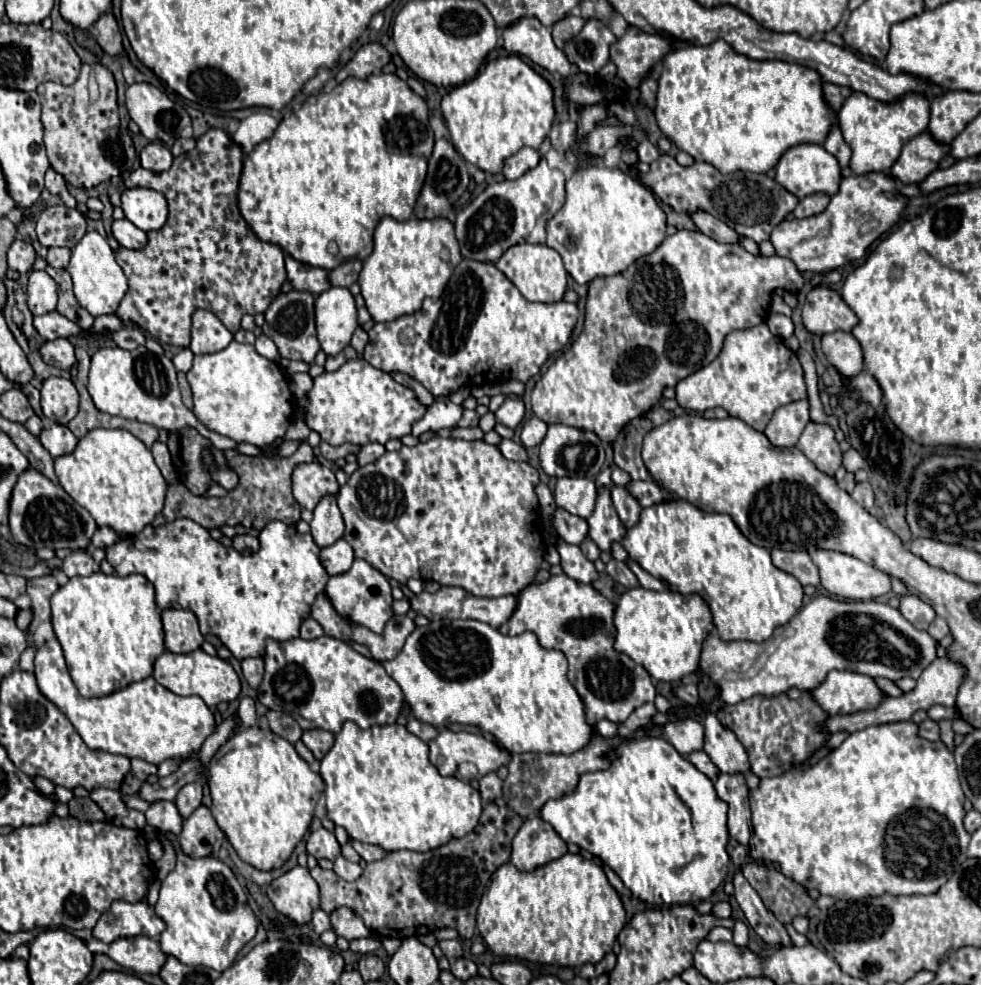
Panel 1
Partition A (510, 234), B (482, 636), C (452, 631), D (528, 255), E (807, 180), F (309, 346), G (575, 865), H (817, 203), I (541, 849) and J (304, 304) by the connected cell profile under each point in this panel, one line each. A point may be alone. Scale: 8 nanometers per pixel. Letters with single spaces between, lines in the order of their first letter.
A
B C
D
E
F J
G
H
I

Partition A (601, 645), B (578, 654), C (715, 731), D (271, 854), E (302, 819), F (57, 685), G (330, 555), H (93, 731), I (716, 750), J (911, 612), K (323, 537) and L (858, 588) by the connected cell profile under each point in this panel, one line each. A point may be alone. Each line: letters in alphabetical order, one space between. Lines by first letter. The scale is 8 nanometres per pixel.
A B
C I
D E
F H
G
J
K
L

